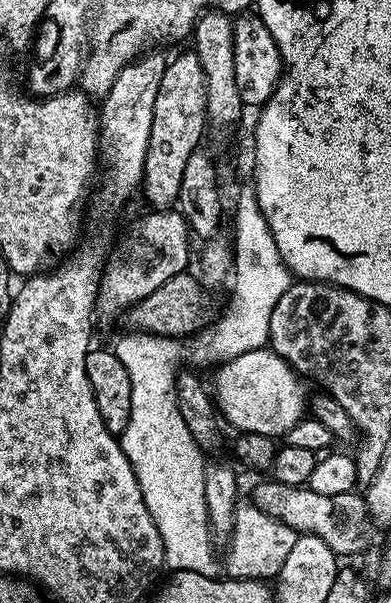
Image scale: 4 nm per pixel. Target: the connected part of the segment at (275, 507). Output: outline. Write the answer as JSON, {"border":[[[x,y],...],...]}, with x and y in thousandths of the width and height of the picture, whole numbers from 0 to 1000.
{"border":[[[680,794],[637,824],[639,836],[655,837],[678,854],[729,867],[729,874],[754,879],[757,886],[798,884],[811,887],[852,912],[870,927],[918,917],[939,904],[939,833],[916,816],[872,821],[811,821],[811,814],[772,804],[731,804],[701,794]]]}

